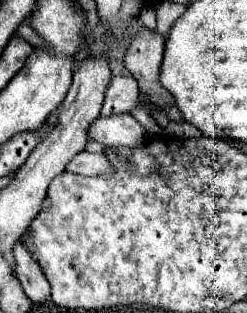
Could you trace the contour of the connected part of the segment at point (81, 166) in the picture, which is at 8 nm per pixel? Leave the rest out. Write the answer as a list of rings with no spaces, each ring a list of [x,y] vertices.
[[[85,150],[81,154],[77,154],[77,158],[73,158],[69,162],[67,170],[77,172],[81,176],[97,176],[97,174],[105,176],[105,174],[115,172],[115,168],[113,168],[113,164],[111,164],[107,154],[103,154],[103,152],[93,154],[93,152],[85,152]]]

